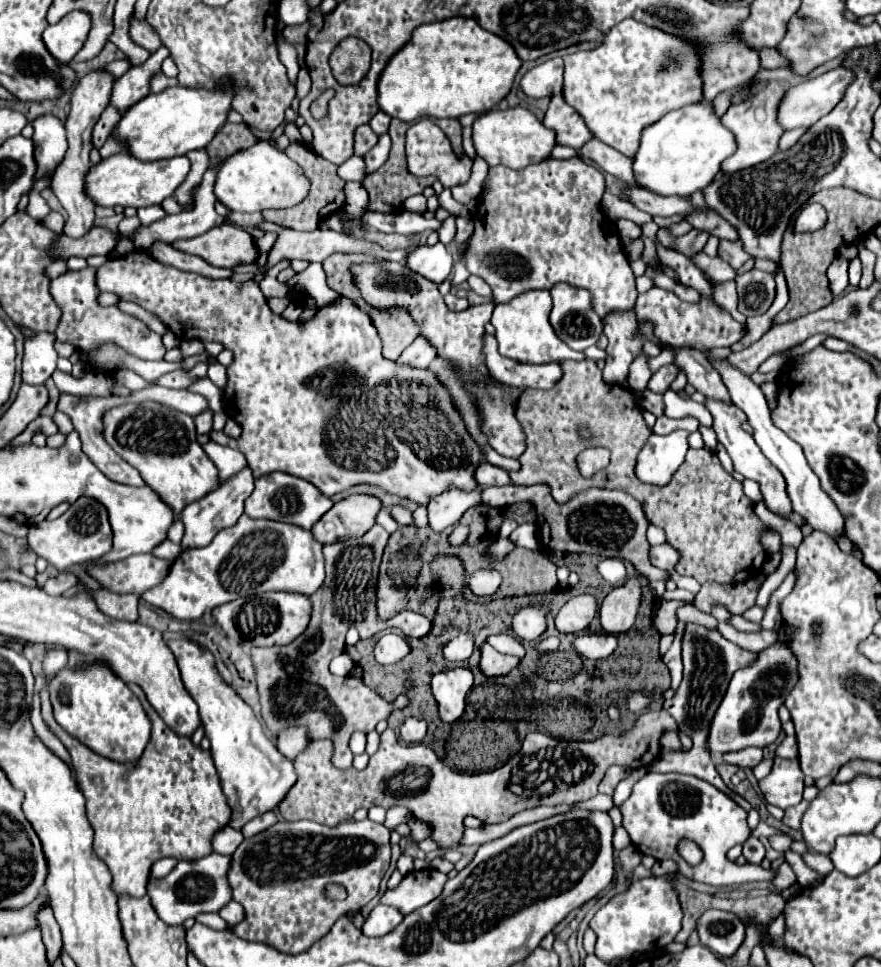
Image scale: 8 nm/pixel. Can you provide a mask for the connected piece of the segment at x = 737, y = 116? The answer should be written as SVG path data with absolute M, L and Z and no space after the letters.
M769 82L763 86L763 90L759 90L755 96L747 98L745 102L741 104L735 104L731 106L723 116L723 126L731 128L731 134L735 136L735 142L737 142L737 150L733 156L729 156L723 164L721 164L721 172L725 174L731 174L731 172L737 172L737 170L745 170L745 168L751 168L759 162L765 162L769 160L775 152L777 152L777 142L779 142L779 136L783 134L783 130L777 126L775 118L777 118L777 106L779 106L779 100L783 98L783 92L785 92L785 84L779 84L779 82Z

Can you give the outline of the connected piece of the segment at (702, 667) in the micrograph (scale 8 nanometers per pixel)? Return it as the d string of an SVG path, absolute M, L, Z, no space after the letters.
M699 624L685 626L681 648L683 648L683 654L681 654L683 656L683 680L681 680L679 688L675 690L675 696L671 700L665 700L663 710L671 712L671 716L675 718L677 732L683 732L693 738L693 748L691 748L691 752L683 752L683 754L667 754L667 768L661 768L661 758L653 760L647 768L651 772L663 772L663 774L667 774L667 772L691 774L691 776L697 776L697 778L713 784L715 788L719 788L721 792L725 792L731 798L741 798L737 792L733 792L721 780L721 776L711 760L711 754L707 752L707 732L711 728L715 708L719 708L733 672L747 666L751 660L755 660L757 654L747 652L741 646L733 644L731 640L723 638L717 628L707 630L705 626L699 626Z

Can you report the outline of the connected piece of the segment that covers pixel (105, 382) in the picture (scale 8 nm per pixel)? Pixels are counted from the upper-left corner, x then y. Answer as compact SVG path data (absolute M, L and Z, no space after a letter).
M55 372L51 376L55 380L55 386L61 392L69 392L75 396L109 396L113 394L113 382L101 372L89 372L83 378L73 378L63 372Z

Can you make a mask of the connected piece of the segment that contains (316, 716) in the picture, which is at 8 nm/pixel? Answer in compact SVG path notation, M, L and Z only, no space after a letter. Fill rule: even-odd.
M371 526L361 538L335 542L323 546L325 556L325 572L327 578L323 586L309 596L311 600L311 622L307 630L295 638L287 646L271 646L271 648L251 648L249 656L255 664L257 674L257 690L259 690L259 704L261 704L261 718L271 730L273 738L279 738L283 728L291 726L305 726L307 736L311 740L331 740L333 742L333 756L331 762L335 768L347 770L351 768L353 754L349 752L349 736L357 730L368 733L373 731L379 720L385 720L393 708L403 708L407 700L395 700L387 704L375 691L363 684L362 678L353 676L339 677L329 672L329 662L333 656L341 654L345 648L345 634L349 626L357 626L361 638L375 636L391 626L399 628L407 638L421 638L431 630L431 622L415 612L401 612L393 620L371 620L375 616L375 584L377 584L377 570L381 562L383 548L387 544L389 532L381 526ZM343 558L343 574L357 576L357 590L351 594L343 594L343 606L335 606L335 584L337 582L337 564Z

